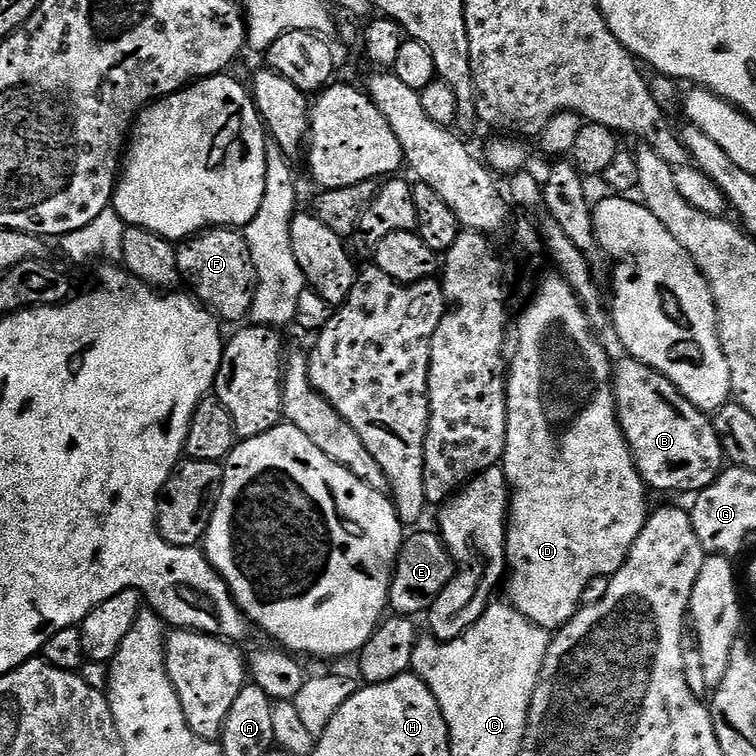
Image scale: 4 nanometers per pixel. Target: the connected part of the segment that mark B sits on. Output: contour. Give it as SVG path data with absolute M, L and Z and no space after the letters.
M617 359L614 364L612 389L616 395L616 417L620 419L620 429L636 459L636 469L645 485L656 492L689 492L695 494L710 486L719 478L726 467L724 448L716 433L715 423L709 413L696 408L661 372L655 372L641 360Z

